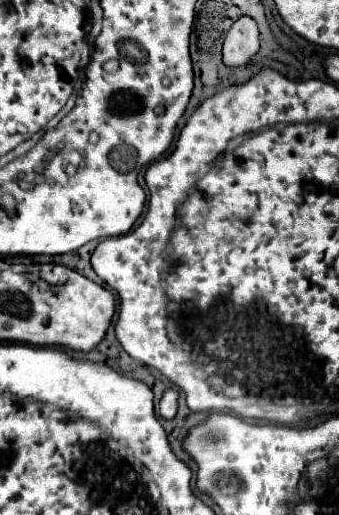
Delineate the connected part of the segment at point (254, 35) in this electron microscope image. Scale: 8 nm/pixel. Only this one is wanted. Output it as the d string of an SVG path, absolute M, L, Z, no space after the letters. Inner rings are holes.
M239 17L223 43L223 65L247 65L259 51L259 29L251 17Z

